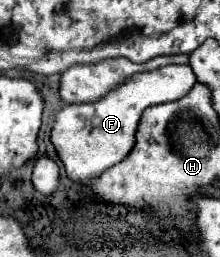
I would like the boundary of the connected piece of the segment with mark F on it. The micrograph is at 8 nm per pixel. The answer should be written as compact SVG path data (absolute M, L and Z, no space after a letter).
M168 65L154 69L152 73L138 73L132 81L124 81L120 89L112 89L104 101L92 101L92 105L66 105L58 111L50 135L58 157L66 167L66 175L72 181L84 183L120 163L134 147L134 133L142 111L150 105L178 101L194 83L196 77L190 65Z

